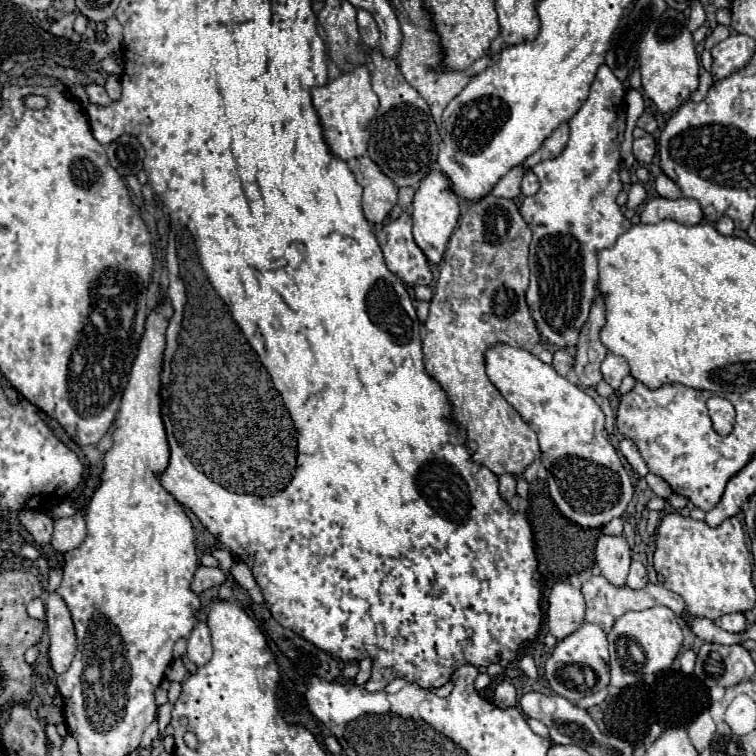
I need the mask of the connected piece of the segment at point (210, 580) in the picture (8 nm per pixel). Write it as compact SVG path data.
M198 567L194 581L192 581L192 589L196 593L202 593L214 585L222 585L226 581L226 573L222 569L214 569L214 567Z

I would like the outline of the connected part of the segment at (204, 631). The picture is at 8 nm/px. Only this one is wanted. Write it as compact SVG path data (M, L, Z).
M204 621L196 623L188 637L188 655L192 663L196 665L206 665L212 657L212 645L210 645L210 629Z

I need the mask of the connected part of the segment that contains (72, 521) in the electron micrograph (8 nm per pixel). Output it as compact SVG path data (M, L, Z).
M76 513L74 517L66 517L66 519L56 519L52 547L58 553L68 553L84 541L84 535L86 535L86 525L82 513Z

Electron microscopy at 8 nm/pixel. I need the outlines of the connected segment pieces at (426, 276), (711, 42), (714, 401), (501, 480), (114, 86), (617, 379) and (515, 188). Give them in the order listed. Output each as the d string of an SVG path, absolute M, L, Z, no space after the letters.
M402 213L398 219L388 221L378 235L378 243L388 269L406 285L414 287L432 283L432 265L412 237L410 213Z
M716 25L716 29L712 29L712 33L710 33L710 35L706 37L706 41L704 41L706 51L710 51L716 43L724 41L728 35L730 35L730 29L728 29L728 27L724 27L724 25Z
M722 397L708 399L708 413L712 419L712 427L718 435L728 435L732 431L736 413L728 399L722 399Z
M502 475L498 477L498 487L500 487L500 495L506 503L512 501L512 497L516 495L516 479L512 475Z
M108 75L108 81L106 81L106 91L108 91L108 97L112 101L120 99L120 77L118 75Z
M608 353L606 359L602 361L602 375L604 375L604 381L606 381L608 385L612 385L616 391L618 391L622 379L624 379L628 373L630 373L630 367L628 367L626 359L620 357L620 355Z
M514 167L510 169L492 189L492 195L496 197L506 197L506 199L516 199L520 195L520 181L522 181L524 169L522 167Z

